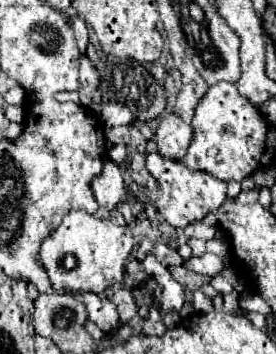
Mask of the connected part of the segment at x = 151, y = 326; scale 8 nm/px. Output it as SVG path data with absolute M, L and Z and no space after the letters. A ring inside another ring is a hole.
M150 306L150 316L144 320L142 334L148 334L148 336L152 336L152 334L158 334L158 336L160 336L162 332L166 332L166 326L164 326L162 314L160 314L160 310L158 310L158 308Z

